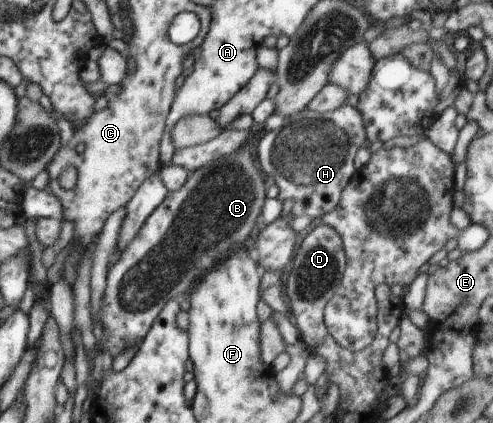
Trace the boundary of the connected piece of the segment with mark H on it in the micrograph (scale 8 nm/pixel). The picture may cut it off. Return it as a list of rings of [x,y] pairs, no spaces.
[[[344,104],[336,110],[328,110],[318,114],[308,107],[299,113],[299,117],[290,117],[290,122],[280,130],[268,131],[259,141],[258,158],[266,174],[275,176],[275,184],[279,188],[277,199],[283,204],[292,200],[294,206],[290,210],[292,216],[308,216],[318,218],[334,210],[339,203],[341,192],[354,176],[354,156],[357,150],[364,145],[367,138],[365,124],[361,112],[357,108]]]

